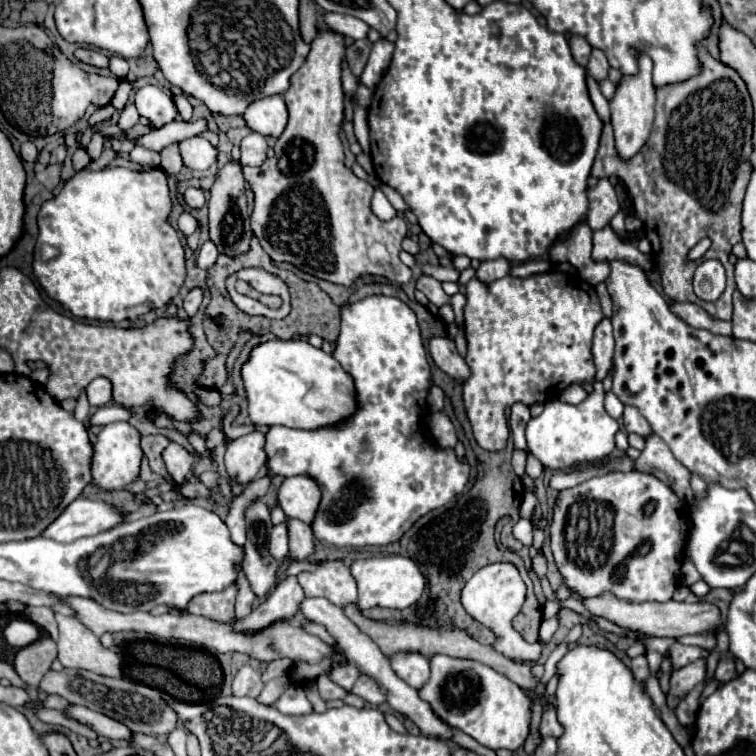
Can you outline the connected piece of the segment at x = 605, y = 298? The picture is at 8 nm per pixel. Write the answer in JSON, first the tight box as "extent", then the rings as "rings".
{"extent":[595,282,613,319],"rings":[[[604,282],[599,283],[596,287],[595,290],[597,292],[597,296],[599,298],[599,303],[602,308],[602,312],[605,317],[611,319],[613,315],[613,310],[612,310],[612,300],[611,297],[609,296],[607,292],[607,288],[605,286]]]}

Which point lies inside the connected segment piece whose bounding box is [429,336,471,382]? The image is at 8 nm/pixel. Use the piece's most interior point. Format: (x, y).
(442, 350)

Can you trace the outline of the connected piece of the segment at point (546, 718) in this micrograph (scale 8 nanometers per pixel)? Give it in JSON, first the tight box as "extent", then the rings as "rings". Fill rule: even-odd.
{"extent":[539,708,563,736],"rings":[[[549,708],[543,712],[543,718],[541,718],[541,724],[539,724],[539,732],[543,736],[561,736],[563,734],[563,726],[557,722],[557,716],[555,716],[555,710]]]}

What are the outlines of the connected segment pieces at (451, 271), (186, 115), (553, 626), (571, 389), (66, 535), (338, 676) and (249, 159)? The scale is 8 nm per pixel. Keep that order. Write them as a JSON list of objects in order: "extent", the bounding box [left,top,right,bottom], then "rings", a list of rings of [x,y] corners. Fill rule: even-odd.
[{"extent":[421,264,459,282],"rings":[[[423,264],[421,266],[421,274],[425,274],[425,276],[433,276],[435,280],[439,280],[439,282],[457,282],[459,280],[459,270],[457,268],[453,268],[453,266],[447,266],[447,268],[443,268],[443,266],[433,266],[433,264]]]},{"extent":[173,94,193,122],"rings":[[[173,94],[173,102],[175,102],[175,106],[177,106],[181,118],[189,122],[189,120],[191,120],[191,114],[193,114],[193,108],[191,108],[189,100],[185,98],[185,94]]]},{"extent":[539,616,559,640],"rings":[[[553,616],[553,618],[549,618],[549,620],[545,620],[543,624],[541,624],[541,632],[539,632],[539,636],[541,636],[541,640],[551,640],[551,636],[555,634],[555,630],[557,630],[557,626],[559,626],[559,618],[557,616]]]},{"extent":[559,384,583,404],"rings":[[[571,384],[563,390],[559,400],[567,402],[567,404],[579,404],[579,402],[583,402],[583,388],[579,384]]]},{"extent":[43,498,125,542],"rings":[[[77,498],[43,532],[43,536],[53,538],[57,542],[73,542],[73,540],[95,536],[115,528],[117,524],[123,522],[123,516],[125,516],[125,510],[109,502]]]},{"extent":[329,664,359,690],"rings":[[[333,664],[333,670],[331,670],[331,676],[329,676],[329,678],[331,678],[335,684],[343,686],[345,690],[351,690],[353,680],[357,680],[357,676],[359,676],[359,670],[357,670],[355,666],[351,666],[351,664],[347,664],[347,666]]]},{"extent":[241,132,267,166],"rings":[[[249,132],[243,140],[241,140],[241,164],[243,166],[259,166],[265,162],[267,158],[267,138],[257,134],[257,132]]]}]

